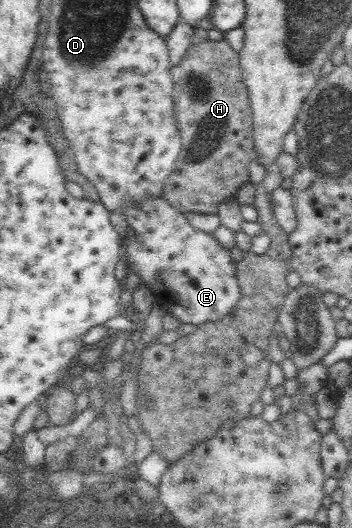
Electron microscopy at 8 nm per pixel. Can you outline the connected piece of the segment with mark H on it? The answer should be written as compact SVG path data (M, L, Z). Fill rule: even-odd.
M206 39L191 45L179 65L173 66L174 83L173 113L182 139L182 149L175 161L175 170L163 186L163 197L177 210L215 214L218 206L236 196L238 190L252 181L249 166L256 157L253 138L253 117L250 109L248 87L240 72L240 55L229 46L226 39L211 41Z

